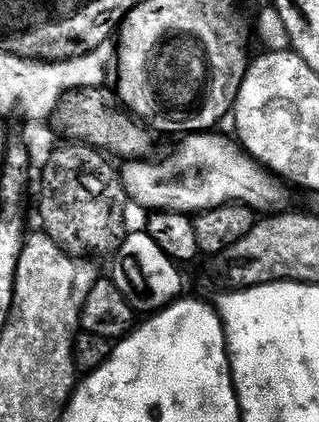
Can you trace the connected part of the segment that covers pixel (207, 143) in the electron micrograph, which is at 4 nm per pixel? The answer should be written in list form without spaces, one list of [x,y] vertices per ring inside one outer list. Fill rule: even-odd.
[[[220,131],[185,136],[184,142],[169,157],[164,157],[161,161],[129,160],[125,164],[128,166],[124,170],[121,168],[118,173],[123,192],[125,189],[142,208],[148,209],[147,211],[199,215],[210,209],[221,209],[224,205],[247,205],[249,209],[260,215],[289,212],[289,186],[271,169],[265,169],[259,161],[254,160],[239,140],[233,139],[231,136],[229,136],[230,138],[223,137],[222,134],[216,132]]]

